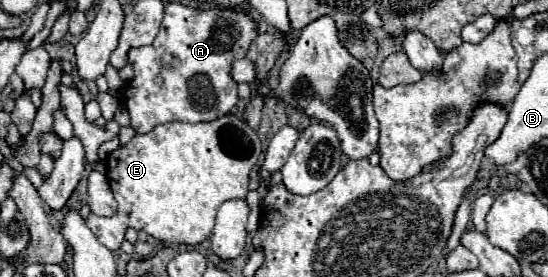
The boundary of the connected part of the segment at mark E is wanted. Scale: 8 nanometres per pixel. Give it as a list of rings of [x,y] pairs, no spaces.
[[[224,115],[210,123],[182,123],[172,121],[154,127],[146,135],[134,135],[134,139],[112,151],[106,159],[106,177],[110,181],[110,189],[118,201],[118,211],[112,217],[88,217],[88,227],[98,237],[102,245],[112,251],[118,251],[124,233],[128,227],[136,231],[146,231],[154,239],[174,243],[174,245],[198,245],[208,239],[214,229],[214,217],[218,207],[230,199],[246,199],[248,193],[248,177],[252,167],[258,163],[262,153],[260,137],[254,129],[248,127],[246,121]]]

